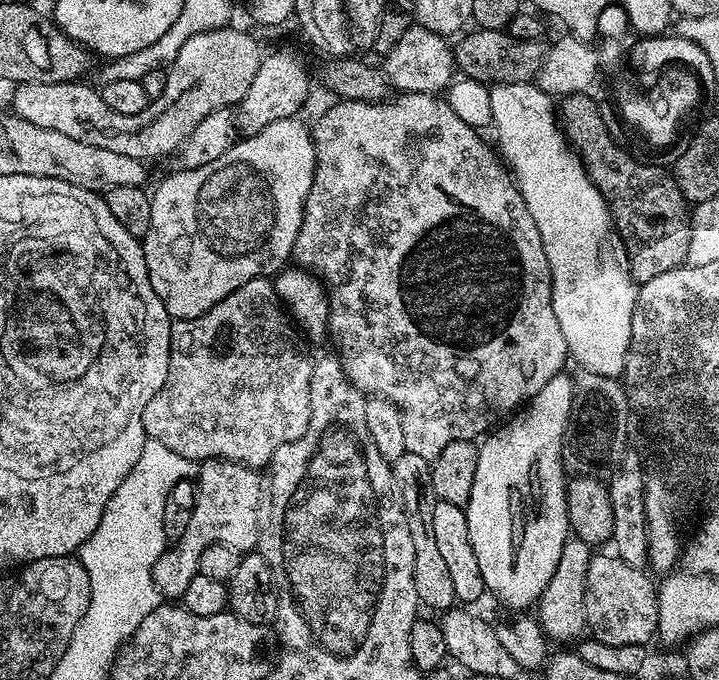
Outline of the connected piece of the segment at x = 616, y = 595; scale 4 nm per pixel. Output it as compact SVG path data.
M615 554L593 555L586 570L586 622L591 639L606 646L651 645L658 626L658 584L651 578L644 568L630 566Z

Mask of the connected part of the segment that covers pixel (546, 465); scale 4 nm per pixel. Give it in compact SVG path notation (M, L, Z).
M561 374L550 378L532 400L523 405L503 426L497 427L479 445L478 470L474 470L474 490L466 505L466 522L470 530L470 546L478 558L484 587L512 610L528 610L539 601L546 582L562 558L562 546L570 538L566 514L566 469L560 451L564 445L564 430L568 427L572 409L573 377Z

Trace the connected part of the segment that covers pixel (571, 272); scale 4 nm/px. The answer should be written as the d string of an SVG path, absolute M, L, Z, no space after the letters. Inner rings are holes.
M532 82L492 84L488 93L492 107L492 124L496 128L497 138L500 139L499 155L515 179L516 186L534 218L534 226L538 226L538 234L546 250L546 262L552 275L554 315L558 317L558 326L562 326L568 355L581 364L579 367L583 371L619 377L624 371L626 354L630 350L638 285L632 279L628 251L624 249L624 240L616 230L612 211L604 201L603 194L589 178L584 164L576 155L576 149L568 143L564 129L560 127L558 108L553 97L547 96Z

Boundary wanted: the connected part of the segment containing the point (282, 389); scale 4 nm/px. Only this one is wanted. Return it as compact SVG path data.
M261 278L251 280L238 290L234 290L222 302L215 304L206 314L198 318L189 320L173 320L172 333L170 334L170 366L166 374L166 382L150 402L146 402L146 410L142 414L145 437L154 442L162 442L162 446L174 450L174 454L182 454L182 458L190 458L197 462L206 460L233 460L239 464L244 464L248 468L257 470L271 465L274 450L278 446L286 446L286 442L294 442L306 434L306 426L310 422L310 374L312 373L313 361L308 360L308 356L296 345L296 340L292 337L293 325L286 315L279 298L276 297L276 285L271 279Z

